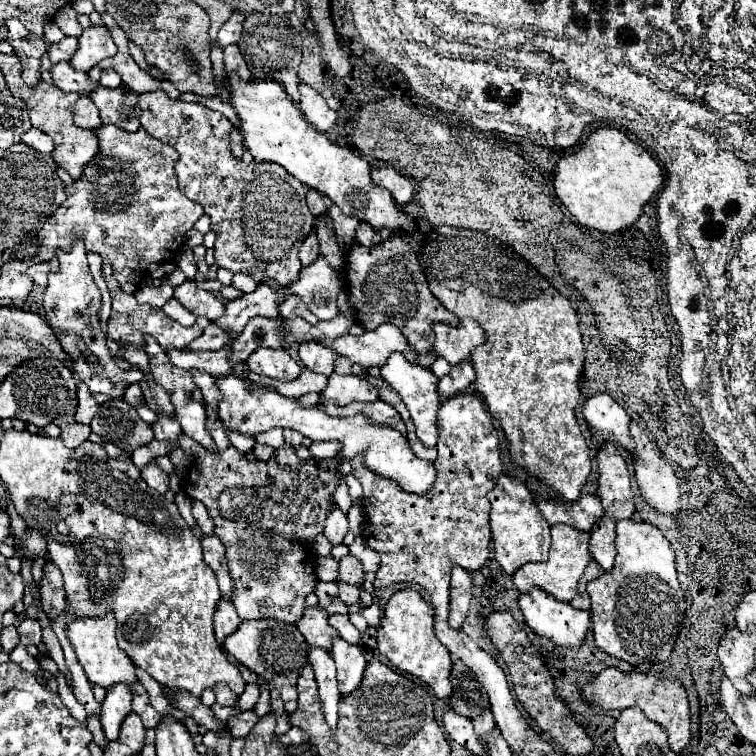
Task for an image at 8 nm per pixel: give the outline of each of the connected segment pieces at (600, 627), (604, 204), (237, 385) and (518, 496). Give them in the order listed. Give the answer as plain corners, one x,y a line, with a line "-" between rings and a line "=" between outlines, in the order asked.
633,519
617,521
615,545
615,569
587,583
595,645
633,667
657,665
671,657
683,631
685,595
675,571
675,553
655,525
=
611,127
595,129
575,153
561,157
557,161
557,173
553,181
555,193
561,199
561,203
569,209
569,213
575,215
581,225
603,233
617,233
625,227
631,227
643,213
643,205
655,197
661,183
663,171
657,165
657,161
641,145
633,143
625,133
=
235,375
219,377
219,379
215,379
215,383
219,385
219,389
223,393
223,401
219,403
219,419
225,423
225,427
235,429
243,435
253,437
257,433
269,431
273,427
283,427
283,429
289,427
289,429
295,429
301,435
309,437
311,441
339,441
343,445
341,457
353,459
355,455
365,453
365,465
373,473
397,481
409,493
419,493
419,495
425,493
427,489
431,489
431,485
437,477
437,473
433,469
433,463
417,459
413,455
413,451
409,449
409,443
407,443
405,435
401,435
399,431
395,431
391,427
381,427
381,425
367,423
367,419
361,417
361,415
355,415
355,417
349,417
349,419
329,417
317,405
313,405
311,409
303,409
299,405
299,399
281,397
273,389
261,389
255,383
243,381
=
499,475
495,487
489,491
487,499
491,501
491,533
493,533
493,549
499,565
513,575
521,565
531,561
545,561
549,553
549,523
539,513
533,495
529,489
515,477

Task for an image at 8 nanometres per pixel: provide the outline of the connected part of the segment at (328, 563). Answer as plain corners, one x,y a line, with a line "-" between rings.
331,555
325,559
315,559
315,573
317,573
319,581
337,581
339,561
335,561

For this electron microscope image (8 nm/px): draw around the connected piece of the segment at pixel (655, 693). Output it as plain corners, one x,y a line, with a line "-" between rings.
607,667
603,669
593,681
589,681
583,689
587,701
591,701
593,705
599,705
605,711
621,711
627,707
641,707
643,713
659,723
667,735
669,735
669,745
675,753
683,751
689,743
689,701
687,701
687,693
683,689
683,685
675,679
663,677
663,675
651,675
651,673
641,673
641,671
631,671
631,673
623,673
615,667

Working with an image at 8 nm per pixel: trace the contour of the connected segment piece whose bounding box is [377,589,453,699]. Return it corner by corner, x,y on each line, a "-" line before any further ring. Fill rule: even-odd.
401,589
387,601
377,627
377,649
397,669
423,679
423,683
433,689
437,698
445,699
451,695
451,655
433,633
433,609
415,589

